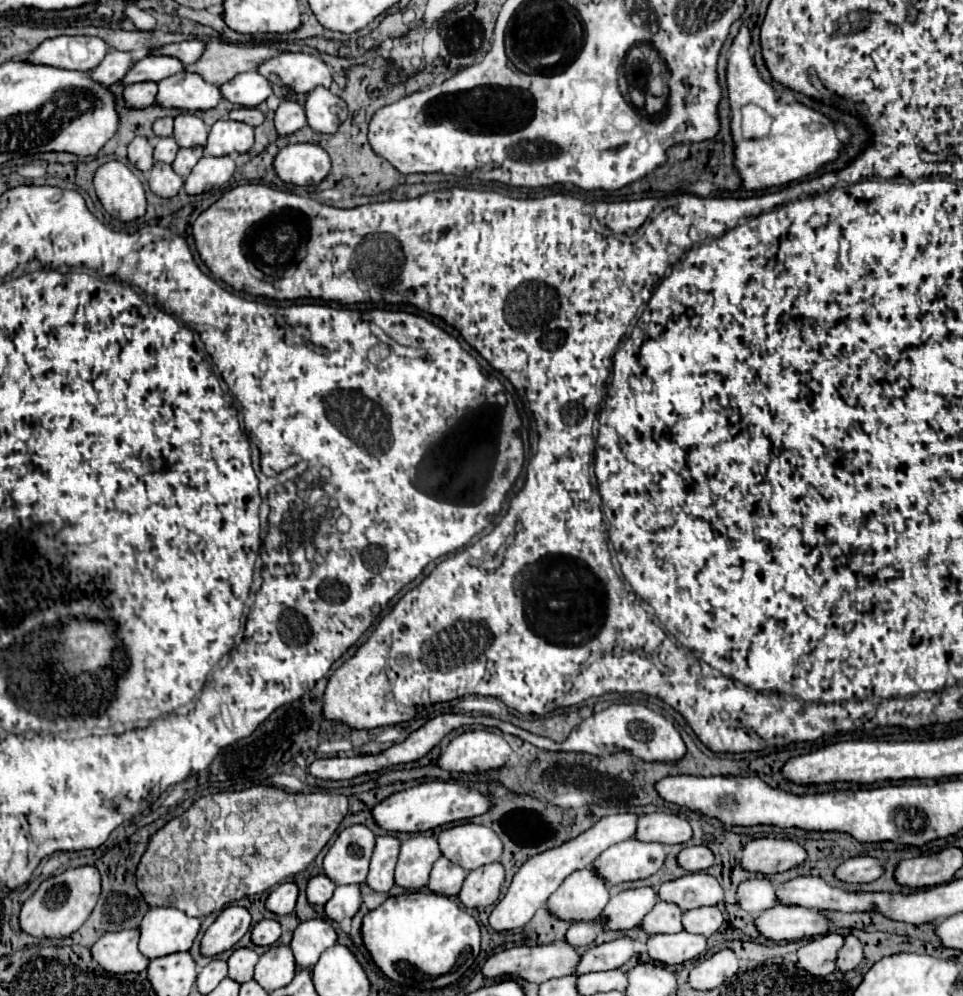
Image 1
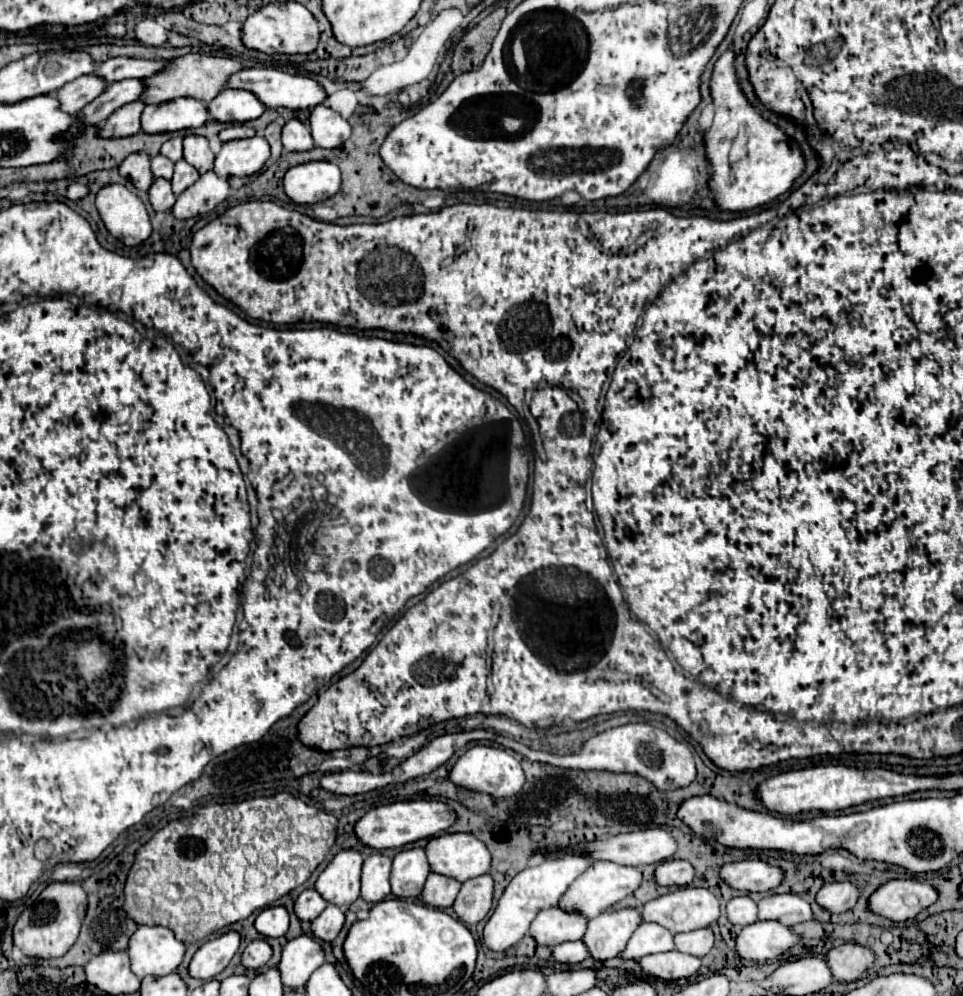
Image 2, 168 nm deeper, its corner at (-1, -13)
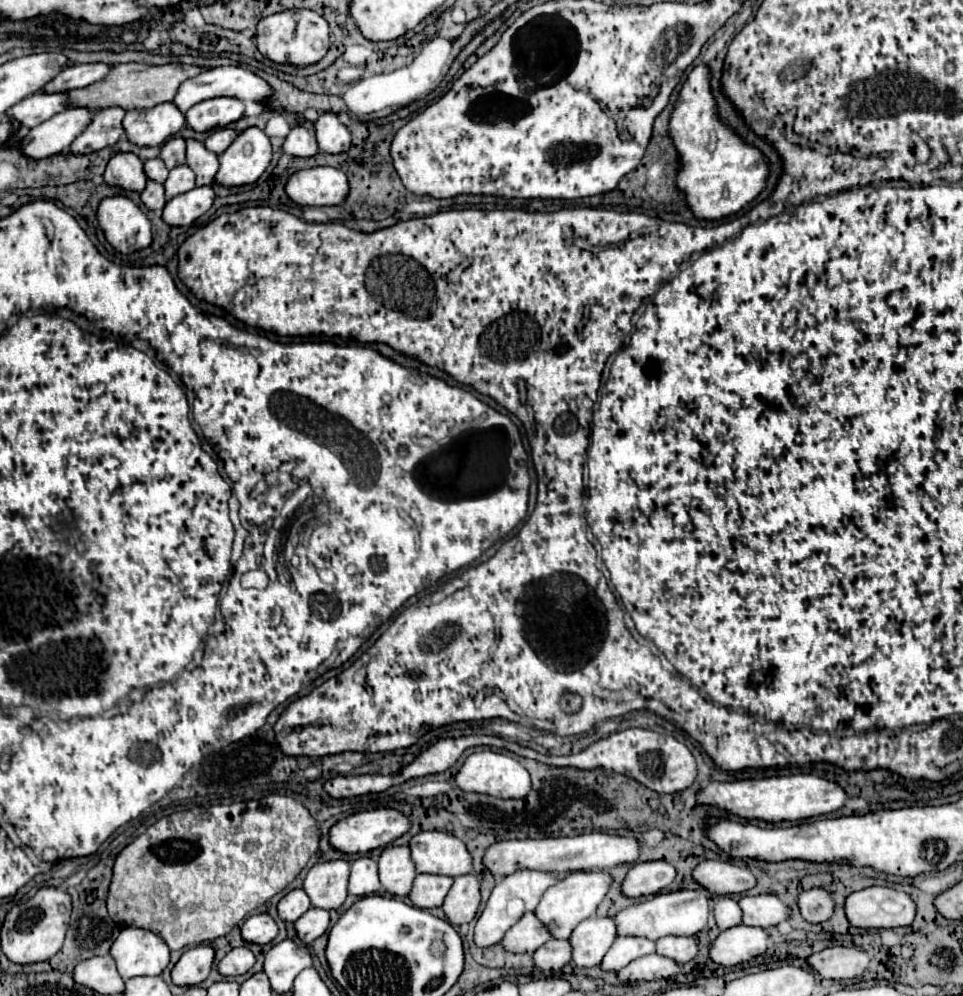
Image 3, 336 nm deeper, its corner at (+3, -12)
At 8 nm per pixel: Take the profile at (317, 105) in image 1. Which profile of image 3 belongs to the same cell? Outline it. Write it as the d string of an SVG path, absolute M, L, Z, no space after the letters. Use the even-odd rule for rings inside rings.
M321 113L317 123L317 143L323 153L343 153L351 149L351 135L335 113Z

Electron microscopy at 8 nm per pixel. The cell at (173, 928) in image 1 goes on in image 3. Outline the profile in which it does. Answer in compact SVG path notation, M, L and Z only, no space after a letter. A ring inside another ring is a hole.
M127 927L109 949L123 979L139 975L161 975L169 963L167 945L151 931Z

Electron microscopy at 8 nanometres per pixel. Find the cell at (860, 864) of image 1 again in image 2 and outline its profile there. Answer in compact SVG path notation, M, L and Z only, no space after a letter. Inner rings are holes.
M849 880L845 882L831 882L825 884L817 892L817 902L827 908L829 912L847 912L857 904L861 896L861 888Z

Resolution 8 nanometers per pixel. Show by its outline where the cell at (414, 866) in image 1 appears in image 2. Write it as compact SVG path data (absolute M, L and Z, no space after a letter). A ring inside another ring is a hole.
M409 848L393 858L391 890L397 898L417 898L431 872L423 848Z

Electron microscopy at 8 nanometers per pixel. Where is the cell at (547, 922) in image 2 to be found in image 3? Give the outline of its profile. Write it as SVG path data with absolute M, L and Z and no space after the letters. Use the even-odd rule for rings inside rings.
M525 913L501 939L501 945L511 953L533 953L539 945L547 943L551 935L547 927L535 917L535 913Z

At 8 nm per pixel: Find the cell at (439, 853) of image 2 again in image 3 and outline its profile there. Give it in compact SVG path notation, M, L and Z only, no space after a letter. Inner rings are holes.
M421 831L409 841L417 873L459 877L471 873L471 855L463 841L443 831Z

